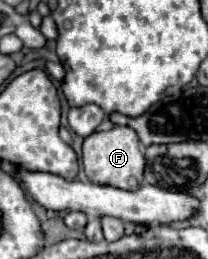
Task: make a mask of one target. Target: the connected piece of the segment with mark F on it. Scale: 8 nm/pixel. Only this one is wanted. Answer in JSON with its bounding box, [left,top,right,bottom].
[82,126,146,190]

